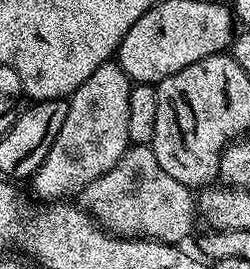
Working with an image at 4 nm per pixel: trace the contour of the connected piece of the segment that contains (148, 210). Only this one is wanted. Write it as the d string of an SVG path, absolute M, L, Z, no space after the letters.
M129 145L114 168L80 191L78 205L92 217L93 222L121 238L149 238L151 242L180 244L196 220L198 222L197 199L193 191L163 170L151 145Z

